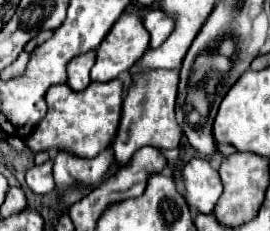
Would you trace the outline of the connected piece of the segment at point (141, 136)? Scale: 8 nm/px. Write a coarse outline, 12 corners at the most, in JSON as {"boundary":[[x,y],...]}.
{"boundary":[[177,70],[135,78],[113,138],[129,164],[141,146],[177,148]]}

